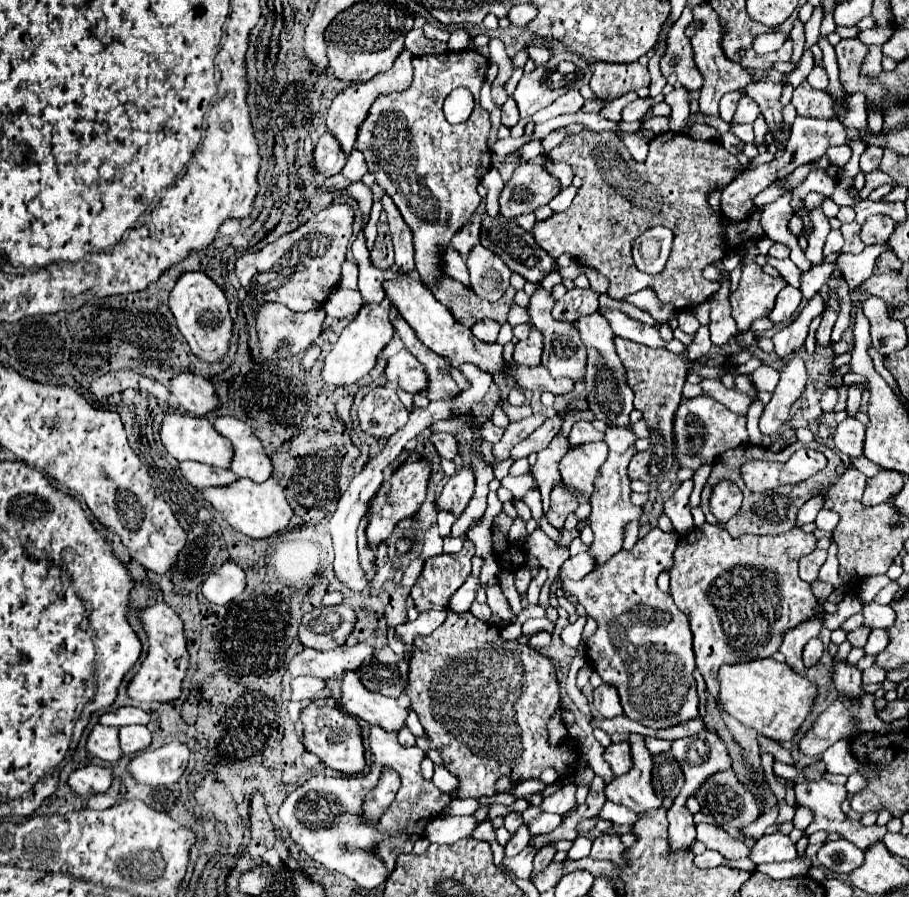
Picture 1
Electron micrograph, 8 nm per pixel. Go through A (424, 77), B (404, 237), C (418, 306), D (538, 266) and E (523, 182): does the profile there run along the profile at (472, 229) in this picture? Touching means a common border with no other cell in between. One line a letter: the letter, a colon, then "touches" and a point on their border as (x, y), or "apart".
A: touches (459, 230)
B: apart
C: apart
D: touches (480, 230)
E: apart

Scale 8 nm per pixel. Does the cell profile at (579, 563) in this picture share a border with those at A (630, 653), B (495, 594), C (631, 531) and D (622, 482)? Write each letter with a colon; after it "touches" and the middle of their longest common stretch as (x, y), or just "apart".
A: touches (582, 578)
B: apart
C: apart
D: touches (593, 558)

